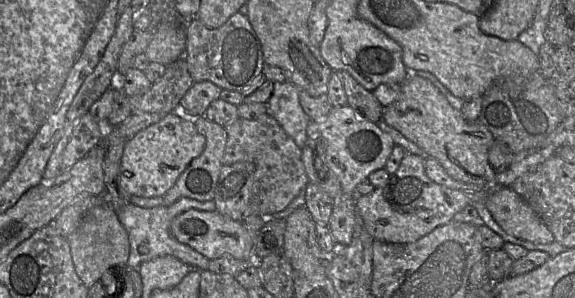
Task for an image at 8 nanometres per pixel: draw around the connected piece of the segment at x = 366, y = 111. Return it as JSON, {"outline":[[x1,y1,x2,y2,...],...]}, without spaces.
{"outline":[[339,72,347,104,367,120,378,123,382,120,384,107,376,99,372,91,368,91,359,84,348,72]]}

